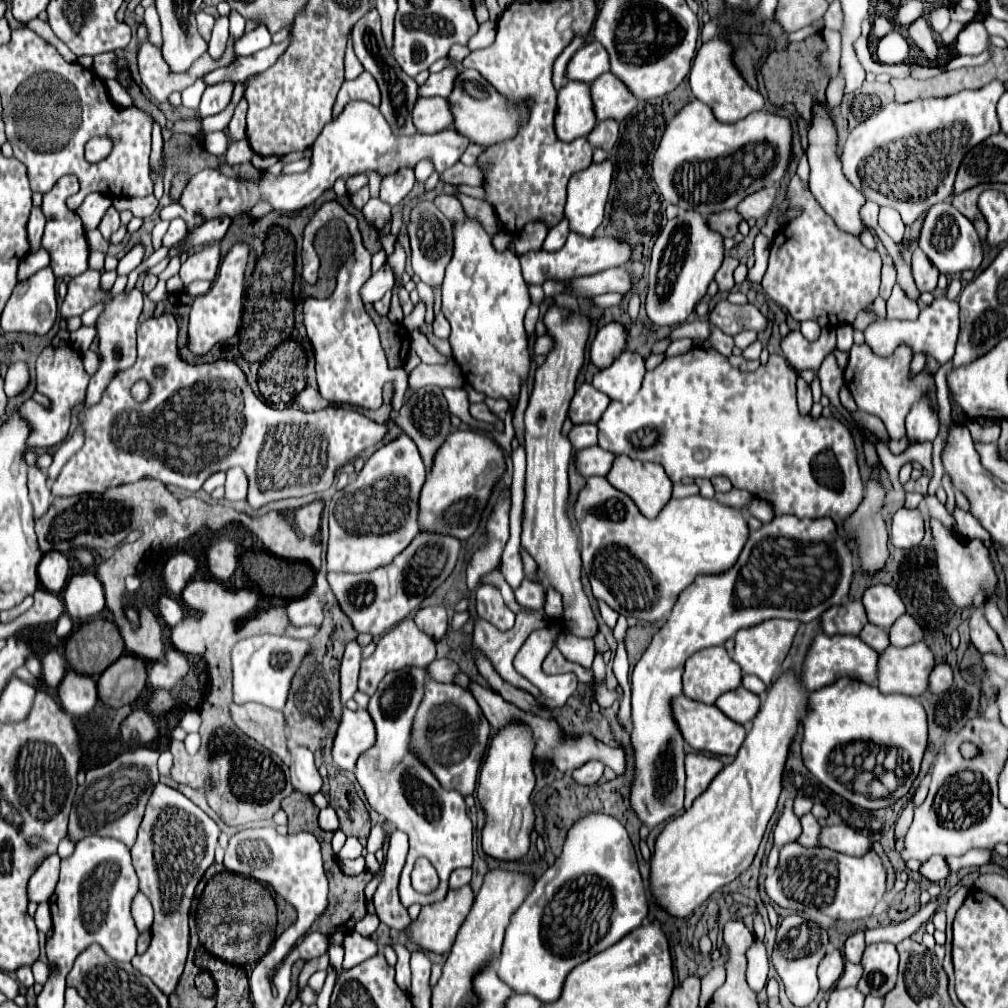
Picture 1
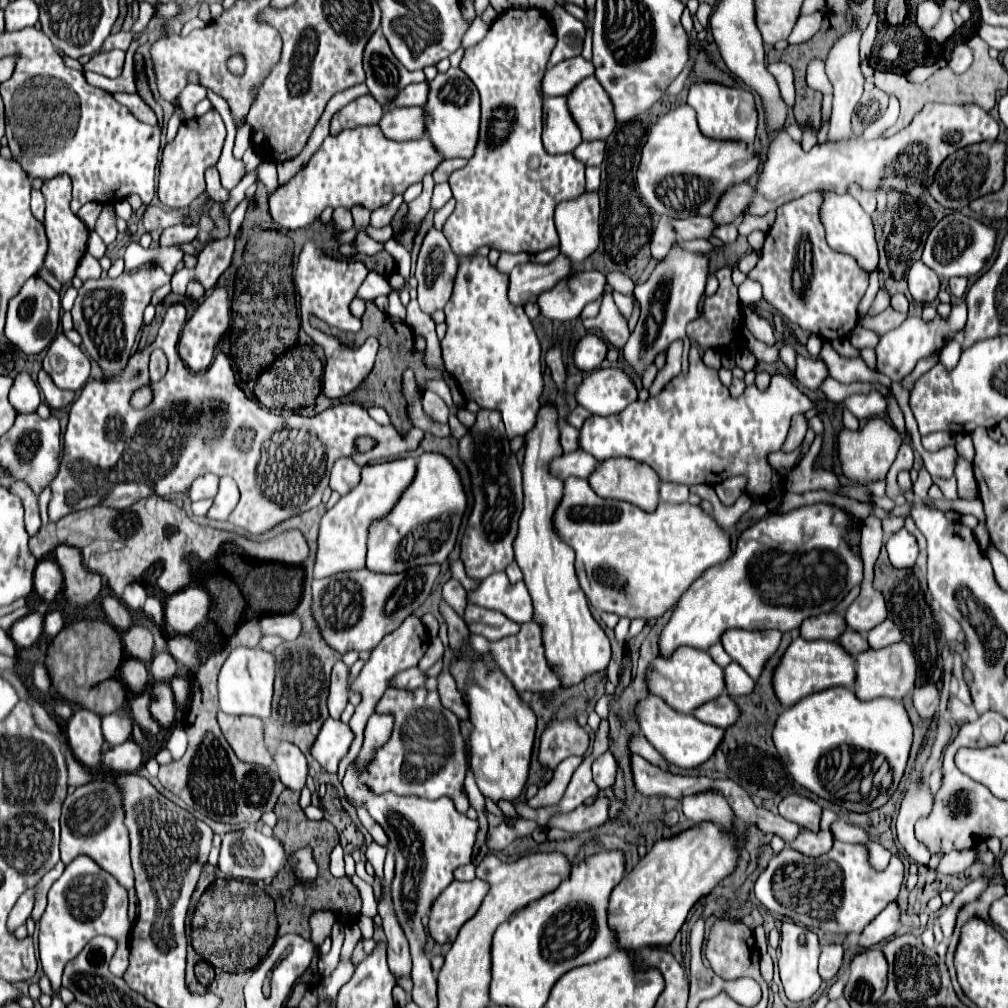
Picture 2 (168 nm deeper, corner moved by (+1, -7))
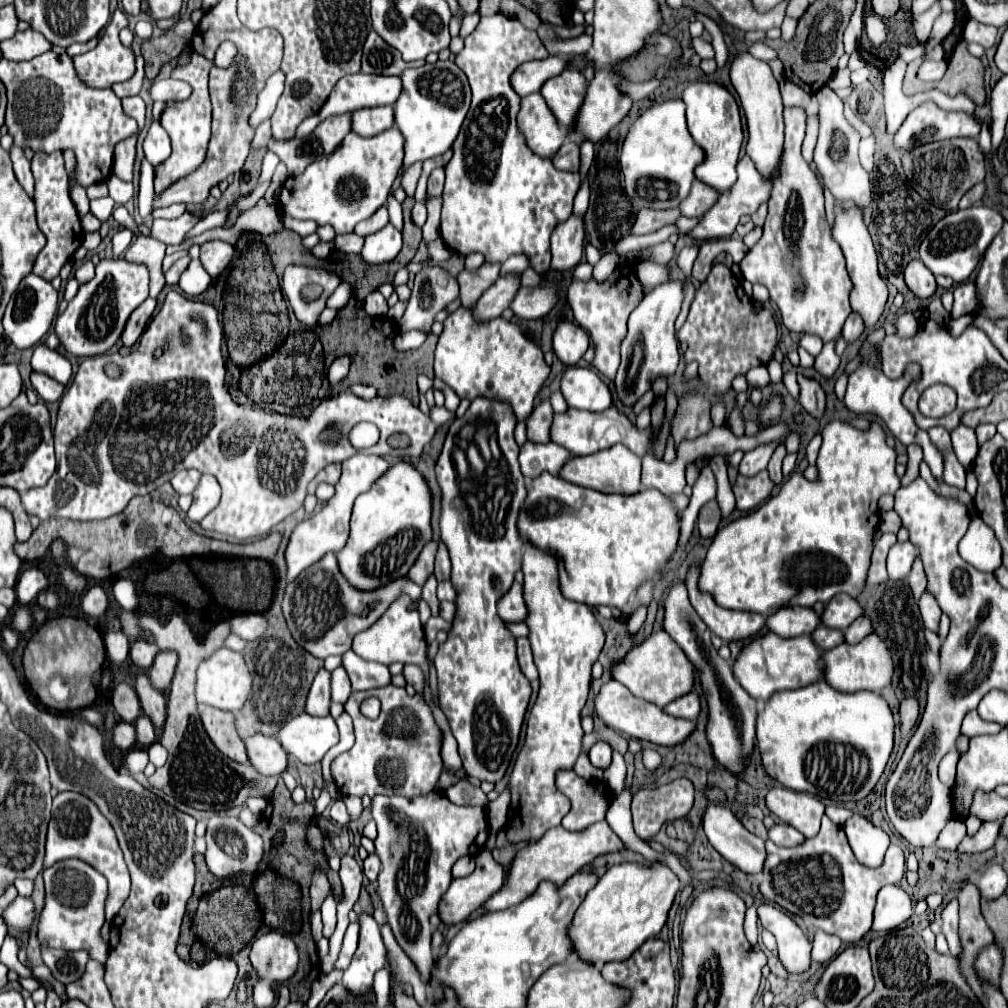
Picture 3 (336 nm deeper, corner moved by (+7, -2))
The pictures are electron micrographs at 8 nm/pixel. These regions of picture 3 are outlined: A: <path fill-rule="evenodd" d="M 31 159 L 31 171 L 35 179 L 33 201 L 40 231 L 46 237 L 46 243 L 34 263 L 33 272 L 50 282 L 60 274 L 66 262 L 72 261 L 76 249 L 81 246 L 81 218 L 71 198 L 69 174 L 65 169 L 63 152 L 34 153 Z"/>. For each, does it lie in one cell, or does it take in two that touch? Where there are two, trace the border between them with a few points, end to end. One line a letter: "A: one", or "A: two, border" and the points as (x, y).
A: one

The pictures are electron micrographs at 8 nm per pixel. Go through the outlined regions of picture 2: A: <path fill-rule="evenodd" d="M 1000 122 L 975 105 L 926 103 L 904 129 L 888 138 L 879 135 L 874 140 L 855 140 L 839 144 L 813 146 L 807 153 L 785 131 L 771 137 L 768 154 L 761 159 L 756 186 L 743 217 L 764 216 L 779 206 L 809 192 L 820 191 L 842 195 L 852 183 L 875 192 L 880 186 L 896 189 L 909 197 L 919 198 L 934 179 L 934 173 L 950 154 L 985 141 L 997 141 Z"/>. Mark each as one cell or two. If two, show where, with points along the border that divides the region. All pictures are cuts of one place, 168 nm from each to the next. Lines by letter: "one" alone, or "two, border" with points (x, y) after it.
A: one

